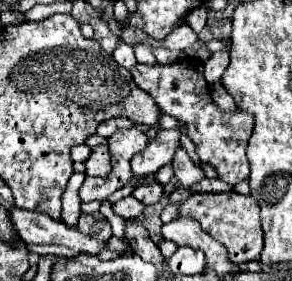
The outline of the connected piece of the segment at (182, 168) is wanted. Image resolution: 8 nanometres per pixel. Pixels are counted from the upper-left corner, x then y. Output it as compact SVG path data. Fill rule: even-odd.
M182 147L176 151L172 165L174 165L174 175L182 187L192 187L204 179L202 169L192 163L192 159L188 157L188 153Z

